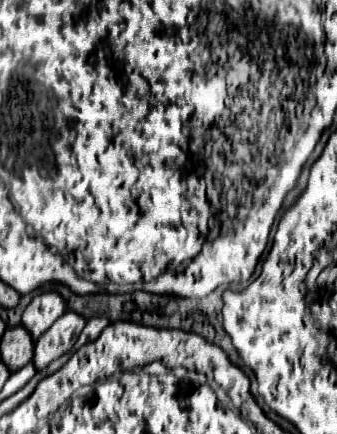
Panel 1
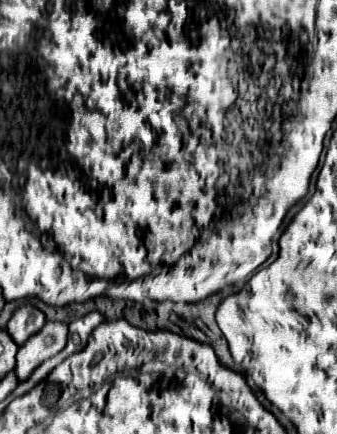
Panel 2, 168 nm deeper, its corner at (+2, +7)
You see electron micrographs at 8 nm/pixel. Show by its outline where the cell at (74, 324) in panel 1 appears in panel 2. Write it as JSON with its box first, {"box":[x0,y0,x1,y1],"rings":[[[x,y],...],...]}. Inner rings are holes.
{"box":[17,323,67,383],"rings":[[[45,323],[25,345],[17,351],[17,381],[23,383],[29,375],[47,359],[57,355],[67,343],[67,325],[65,323]]]}

